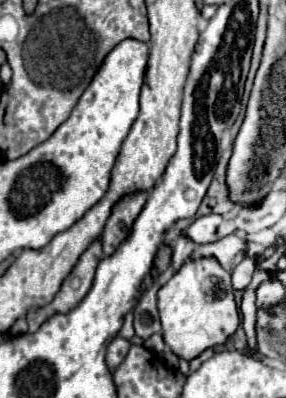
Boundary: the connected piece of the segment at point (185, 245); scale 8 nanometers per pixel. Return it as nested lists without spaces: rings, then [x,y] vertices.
[[[184,234],[176,240],[174,252],[172,252],[172,272],[178,272],[186,260],[190,260],[194,250],[194,242],[188,240]]]

